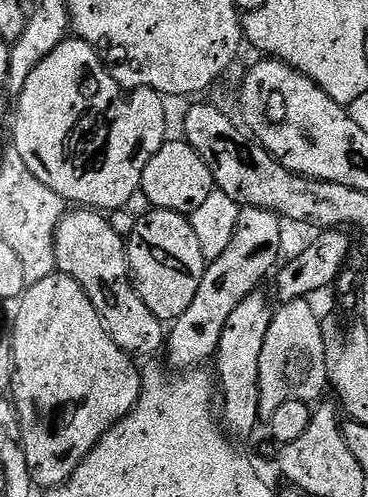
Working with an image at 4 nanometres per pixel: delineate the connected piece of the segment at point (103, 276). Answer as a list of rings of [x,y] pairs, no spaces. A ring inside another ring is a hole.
[[[79,207],[67,211],[56,229],[56,263],[58,272],[69,275],[89,295],[93,307],[101,315],[109,335],[127,353],[136,358],[147,357],[164,348],[165,325],[145,307],[137,291],[131,286],[131,272],[127,266],[125,239],[133,235],[137,218],[126,207],[110,214],[111,225],[102,212]]]

